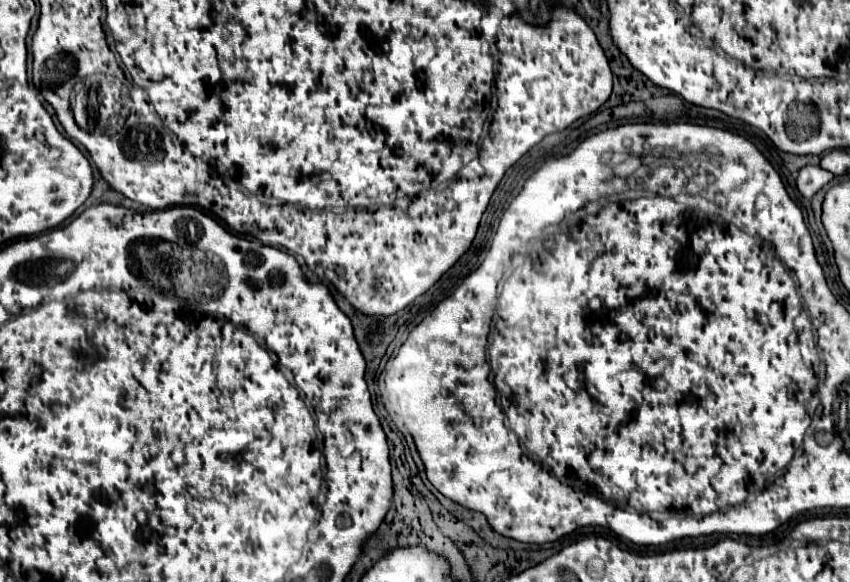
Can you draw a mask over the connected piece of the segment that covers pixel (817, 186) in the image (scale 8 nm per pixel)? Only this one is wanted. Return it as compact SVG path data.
M806 165L806 167L802 167L800 171L798 171L798 177L796 177L796 187L798 187L798 191L804 195L804 197L808 197L808 199L812 199L812 195L816 193L816 191L820 191L828 181L832 181L832 173L830 171L824 171L822 167L818 167L818 165Z

